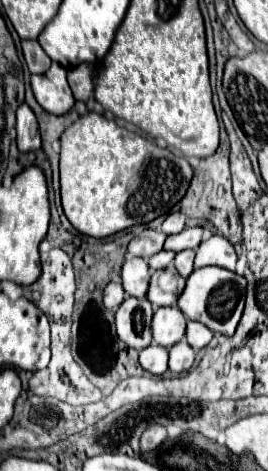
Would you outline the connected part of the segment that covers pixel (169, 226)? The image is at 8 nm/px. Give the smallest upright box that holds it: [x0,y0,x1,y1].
[161,213,187,235]

